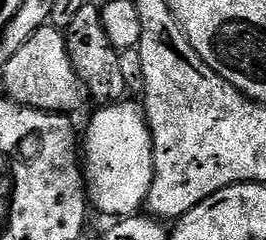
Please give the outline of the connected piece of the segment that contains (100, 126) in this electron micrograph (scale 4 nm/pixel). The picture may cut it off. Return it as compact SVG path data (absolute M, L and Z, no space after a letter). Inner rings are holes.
M120 101L98 108L99 112L91 119L85 131L85 142L81 147L81 155L85 160L85 178L90 202L99 211L111 217L130 217L147 202L151 191L151 183L155 180L155 145L151 140L151 125L147 121L147 112L138 102Z

